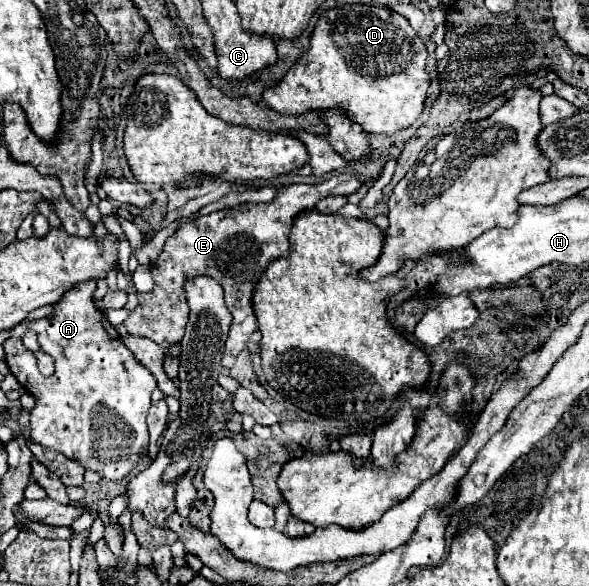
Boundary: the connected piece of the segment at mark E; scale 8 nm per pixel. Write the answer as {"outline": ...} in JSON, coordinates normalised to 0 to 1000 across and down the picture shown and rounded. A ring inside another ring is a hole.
{"outline":[[[581,295],[560,302],[550,312],[537,316],[489,316],[482,319],[458,346],[418,346],[401,350],[394,357],[363,360],[350,370],[336,370],[333,377],[312,381],[302,387],[295,401],[282,408],[282,418],[255,456],[258,473],[265,480],[258,500],[238,500],[234,524],[224,538],[211,548],[211,558],[221,572],[258,578],[278,599],[277,626],[292,648],[302,642],[306,609],[290,609],[285,596],[289,589],[302,585],[312,572],[316,558],[316,507],[312,507],[312,483],[323,473],[350,469],[367,476],[377,490],[387,493],[387,531],[394,534],[390,575],[384,589],[384,630],[390,630],[404,609],[404,602],[418,592],[424,572],[438,561],[435,538],[428,527],[428,500],[445,473],[445,462],[465,445],[479,442],[492,432],[489,401],[496,391],[496,377],[506,363],[520,357],[533,357],[537,346],[557,333],[598,333],[615,319],[615,305],[598,295]]]}

